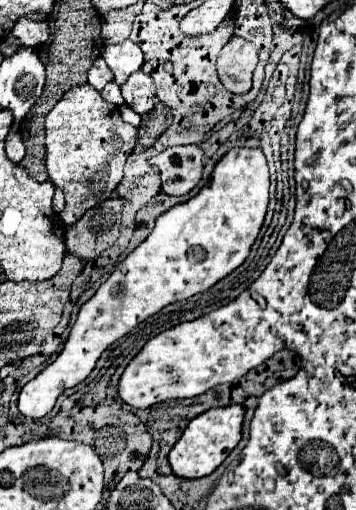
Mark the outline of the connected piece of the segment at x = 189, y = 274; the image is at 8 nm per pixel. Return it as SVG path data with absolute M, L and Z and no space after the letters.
M233 148L215 166L209 190L163 212L151 234L117 266L117 270L89 298L71 328L61 354L39 372L19 394L19 412L43 418L57 396L83 382L99 356L115 340L165 306L209 290L245 262L263 226L269 202L269 166L261 148Z

